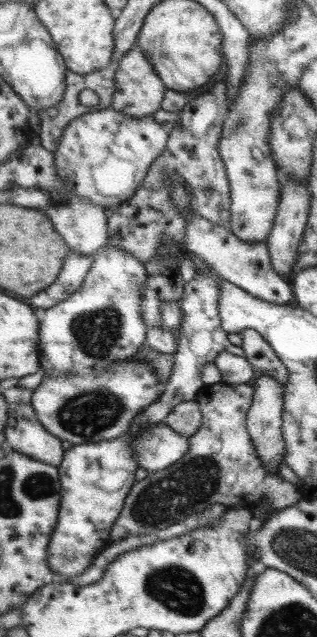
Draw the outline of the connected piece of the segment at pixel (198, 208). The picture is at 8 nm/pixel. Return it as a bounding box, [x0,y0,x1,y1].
[104,78,231,263]

